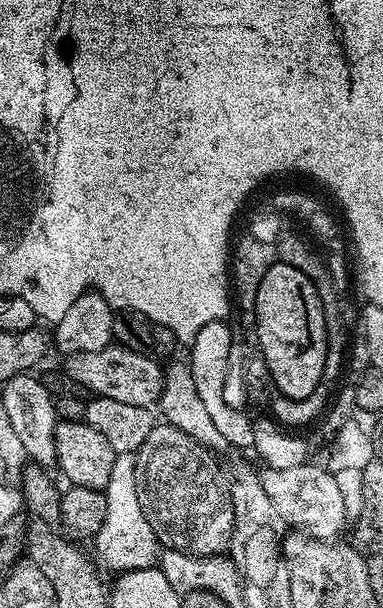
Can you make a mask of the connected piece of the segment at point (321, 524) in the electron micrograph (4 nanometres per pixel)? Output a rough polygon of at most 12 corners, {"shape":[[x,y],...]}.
{"shape":[[307,462],[263,467],[260,479],[286,526],[341,537],[339,477]]}

